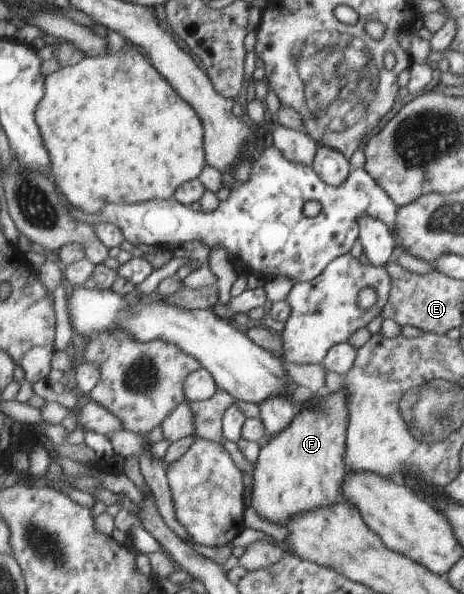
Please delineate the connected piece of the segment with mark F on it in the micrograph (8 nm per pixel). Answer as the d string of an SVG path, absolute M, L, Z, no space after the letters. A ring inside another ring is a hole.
M344 387L341 391L330 394L324 390L319 392L317 395L309 395L310 402L312 405L307 408L304 406L301 410L297 411L296 414L293 416L293 419L291 420L291 423L281 432L279 432L276 436L273 436L272 438L265 439L265 443L262 443L260 446L260 450L258 451L254 468L252 472L252 487L250 489L250 497L251 502L250 506L257 512L257 515L261 517L261 519L264 519L265 521L268 521L272 524L277 524L278 526L285 526L288 521L295 516L298 516L299 514L302 514L303 512L308 512L311 510L316 510L319 508L326 508L327 506L332 506L333 504L337 503L339 501L340 494L341 494L341 485L342 480L345 478L345 472L347 471L346 467L343 464L343 456L345 454L345 440L346 440L346 427L347 427L347 395L346 390Z

